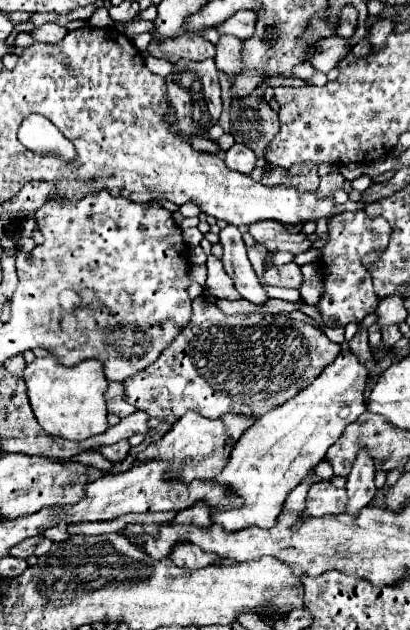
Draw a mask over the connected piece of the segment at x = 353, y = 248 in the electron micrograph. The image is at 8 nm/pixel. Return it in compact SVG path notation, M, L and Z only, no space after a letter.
M345 211L329 219L329 239L321 249L319 265L325 291L315 305L325 327L345 327L347 323L361 323L363 317L371 315L377 309L377 293L373 289L371 273L361 259L369 253L381 253L389 239L391 225L381 217L369 217L365 211Z

